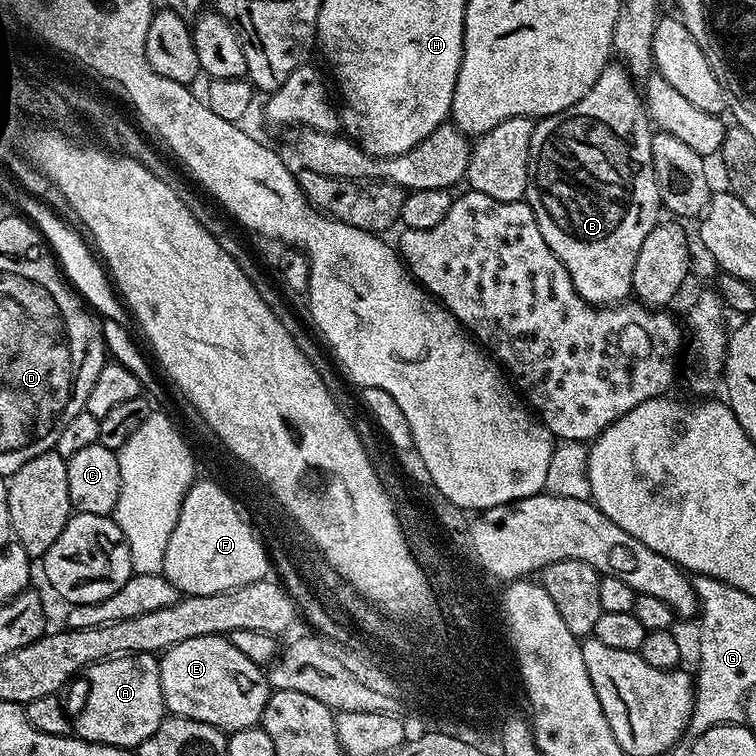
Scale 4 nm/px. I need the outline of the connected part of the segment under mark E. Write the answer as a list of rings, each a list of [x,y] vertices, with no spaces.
[[[227,635],[186,638],[186,642],[178,642],[163,653],[159,661],[164,707],[171,715],[206,722],[210,726],[220,728],[225,734],[255,728],[260,724],[260,716],[270,695],[265,669],[250,662],[250,658],[246,658],[246,654],[242,654],[242,650],[238,650],[238,646],[234,646]]]

